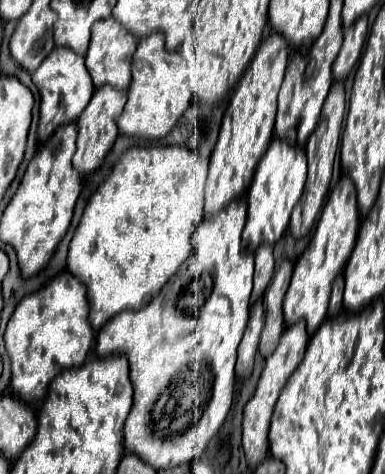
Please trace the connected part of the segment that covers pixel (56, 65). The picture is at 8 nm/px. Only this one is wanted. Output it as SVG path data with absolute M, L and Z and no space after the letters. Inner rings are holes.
M55 47L45 57L45 63L41 63L41 67L31 75L31 79L37 85L39 95L41 95L41 117L39 117L39 127L37 127L41 141L45 141L55 131L55 127L77 121L77 117L87 107L95 91L91 77L85 69L85 59L77 55L75 51L69 51L67 47Z

